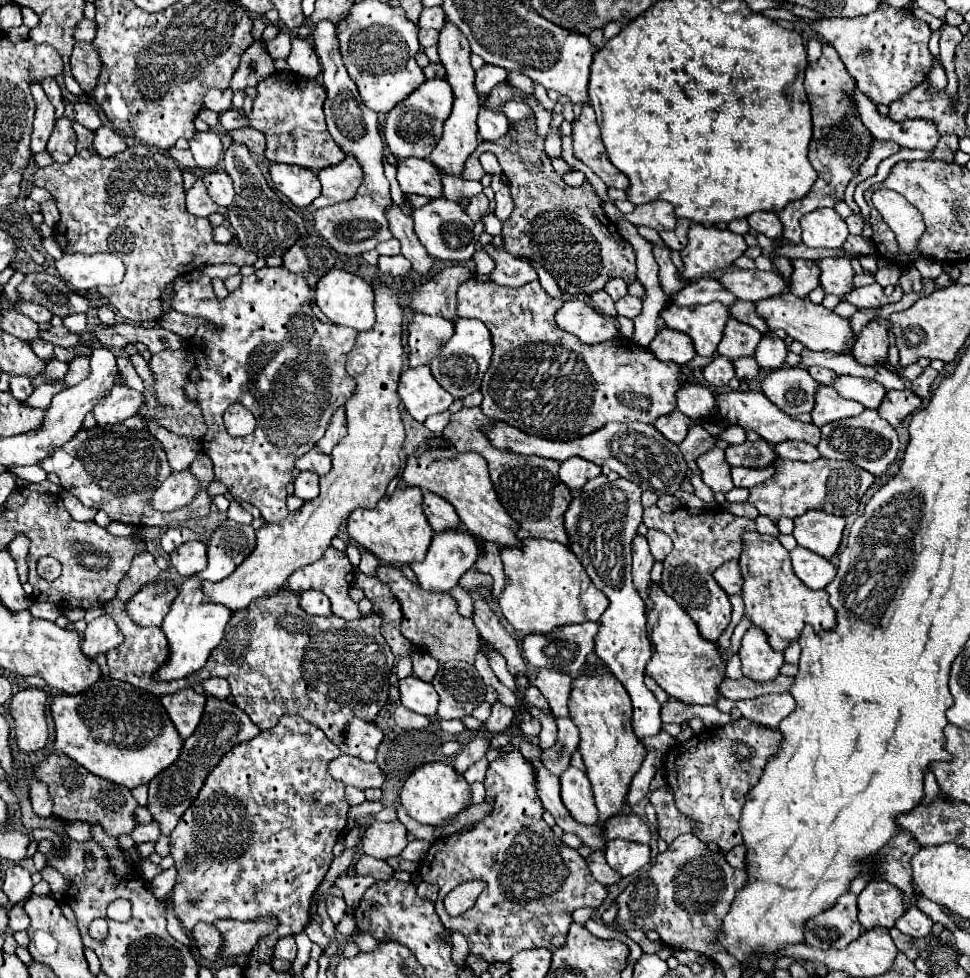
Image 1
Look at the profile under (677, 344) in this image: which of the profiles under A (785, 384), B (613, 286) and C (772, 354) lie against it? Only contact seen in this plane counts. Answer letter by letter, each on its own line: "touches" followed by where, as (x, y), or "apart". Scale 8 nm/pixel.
A: apart
B: apart
C: apart

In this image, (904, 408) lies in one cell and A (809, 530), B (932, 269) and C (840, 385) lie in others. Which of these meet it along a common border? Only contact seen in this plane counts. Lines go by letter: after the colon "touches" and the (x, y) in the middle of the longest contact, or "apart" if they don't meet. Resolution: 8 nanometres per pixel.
A: apart
B: apart
C: touches (882, 400)

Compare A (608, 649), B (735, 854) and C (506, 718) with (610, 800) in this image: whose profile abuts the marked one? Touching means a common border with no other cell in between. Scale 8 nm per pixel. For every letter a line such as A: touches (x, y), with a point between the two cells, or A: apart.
A: touches (627, 693)
B: apart
C: apart

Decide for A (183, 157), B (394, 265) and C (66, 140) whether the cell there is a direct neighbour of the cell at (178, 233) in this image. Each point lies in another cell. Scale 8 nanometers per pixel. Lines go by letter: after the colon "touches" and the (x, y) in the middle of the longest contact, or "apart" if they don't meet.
A: touches (172, 158)
B: apart
C: touches (75, 147)

